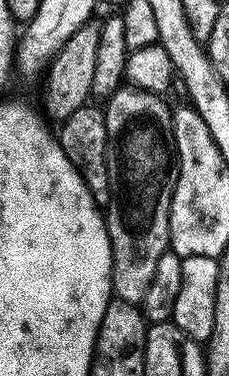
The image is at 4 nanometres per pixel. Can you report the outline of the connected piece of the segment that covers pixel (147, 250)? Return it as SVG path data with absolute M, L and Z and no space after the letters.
M153 111L131 113L115 133L107 133L111 201L105 207L105 220L111 240L111 291L118 300L134 305L142 302L157 271L157 259L171 243L169 211L177 172L174 143L171 119L161 119Z

